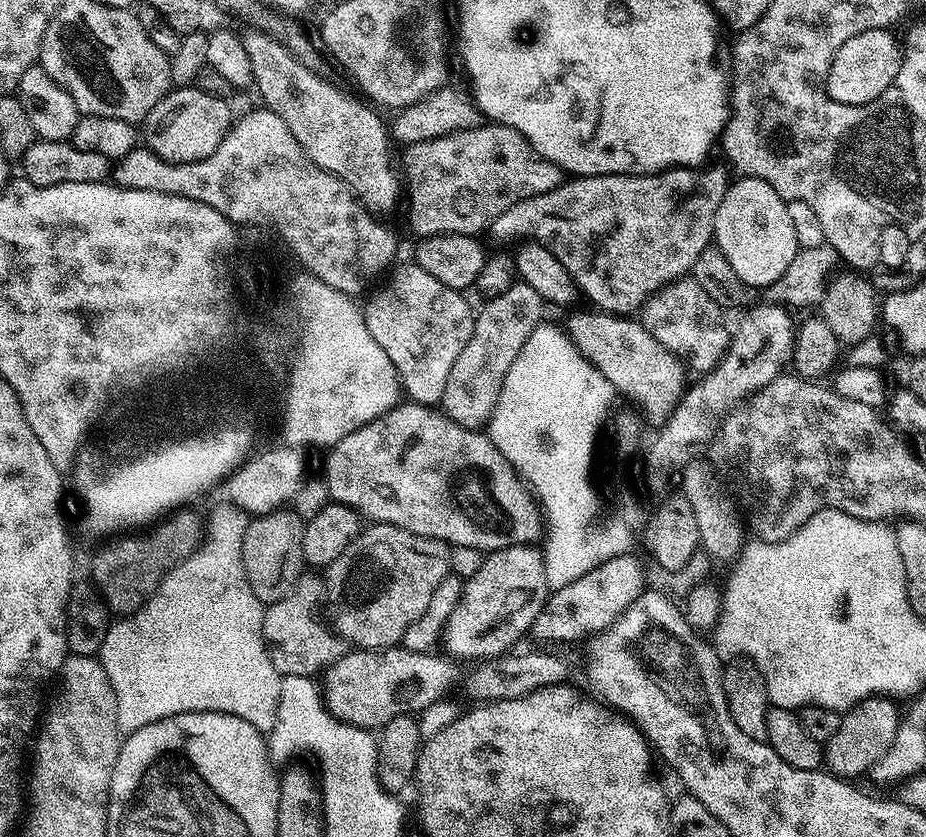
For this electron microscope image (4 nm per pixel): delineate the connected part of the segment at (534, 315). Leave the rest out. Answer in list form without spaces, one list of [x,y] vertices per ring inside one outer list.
[[[515,282],[505,293],[483,301],[484,309],[475,313],[473,334],[458,358],[454,359],[439,407],[451,420],[479,420],[483,425],[492,417],[502,394],[503,380],[526,340],[545,319],[544,299],[531,286]]]

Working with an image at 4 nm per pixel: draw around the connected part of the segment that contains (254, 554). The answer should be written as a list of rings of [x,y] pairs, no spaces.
[[[291,510],[267,512],[265,516],[249,519],[248,529],[242,538],[242,562],[250,590],[254,590],[261,604],[270,605],[288,595],[305,571],[302,554],[304,525],[300,515]]]

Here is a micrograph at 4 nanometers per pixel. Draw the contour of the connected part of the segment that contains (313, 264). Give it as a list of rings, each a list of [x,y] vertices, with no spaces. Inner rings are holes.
[[[269,110],[261,111],[248,112],[241,120],[239,117],[222,138],[218,150],[214,150],[210,158],[193,164],[171,164],[162,157],[155,156],[147,147],[138,146],[121,160],[115,161],[115,183],[134,191],[158,191],[185,196],[213,207],[226,219],[234,222],[262,222],[280,235],[293,257],[307,271],[334,290],[345,292],[353,298],[359,297],[359,292],[379,272],[387,273],[396,260],[396,240],[392,237],[391,230],[386,225],[379,224],[376,221],[379,219],[361,204],[355,192],[334,173],[320,168],[307,156],[306,150],[278,114]]]

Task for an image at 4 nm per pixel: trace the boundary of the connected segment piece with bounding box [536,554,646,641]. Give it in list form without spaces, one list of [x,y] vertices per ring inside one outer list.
[[[632,554],[610,558],[610,562],[594,566],[590,574],[582,574],[582,578],[570,582],[570,586],[562,586],[549,595],[536,619],[538,632],[540,628],[540,636],[544,640],[583,641],[591,638],[612,625],[645,588],[642,568]]]

